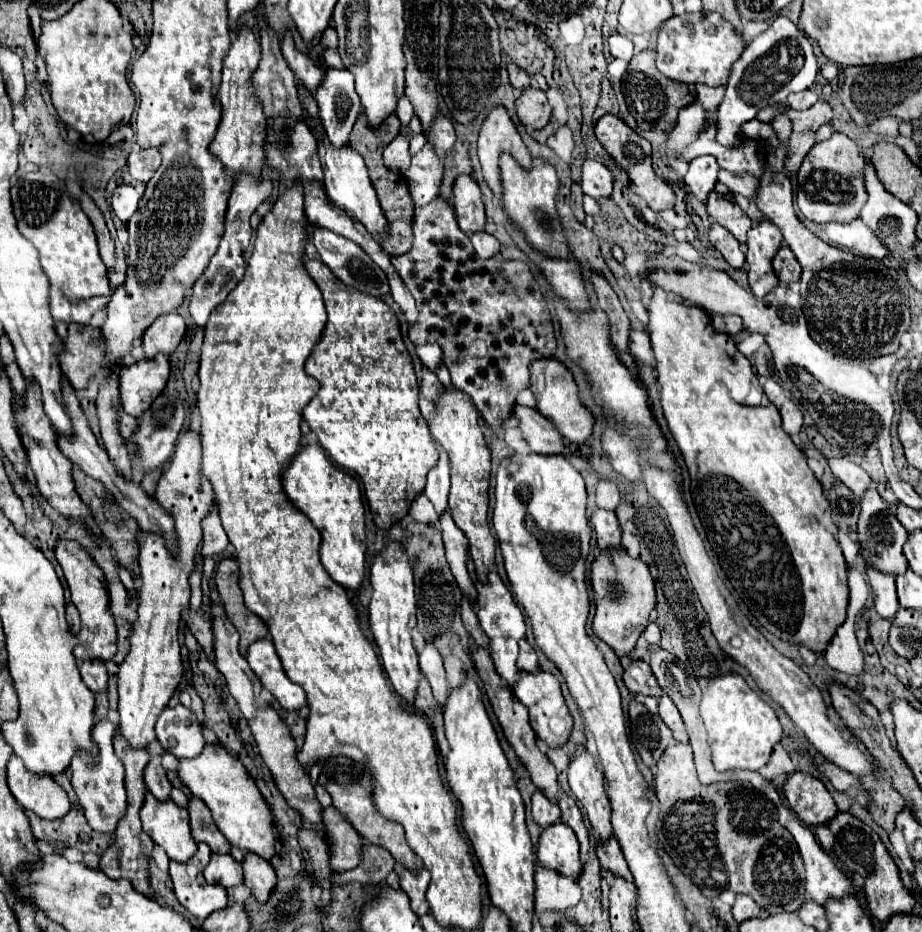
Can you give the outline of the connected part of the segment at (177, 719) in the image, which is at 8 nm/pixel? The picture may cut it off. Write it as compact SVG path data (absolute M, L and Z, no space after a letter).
M183 705L167 707L157 719L155 733L163 749L179 759L193 759L205 747L199 719Z

